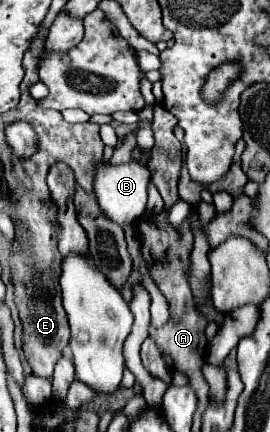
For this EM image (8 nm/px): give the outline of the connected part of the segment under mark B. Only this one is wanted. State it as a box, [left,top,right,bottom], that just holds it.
[95,162,151,226]

